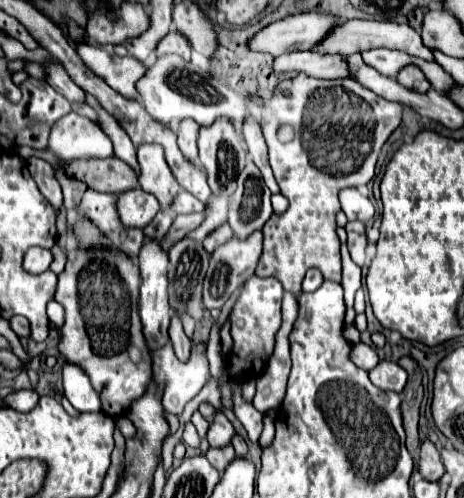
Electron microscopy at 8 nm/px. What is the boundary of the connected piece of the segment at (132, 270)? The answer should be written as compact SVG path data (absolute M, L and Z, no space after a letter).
M97 249L97 251L71 251L71 267L59 275L55 301L65 307L65 325L63 337L59 341L59 351L67 361L81 365L89 377L93 389L99 393L109 407L103 407L103 413L109 417L121 417L129 411L131 401L141 397L151 381L151 353L141 337L139 321L139 269L125 255L115 249Z

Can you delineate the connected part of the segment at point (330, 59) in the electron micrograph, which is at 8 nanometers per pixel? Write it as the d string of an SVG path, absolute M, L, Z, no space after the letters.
M315 49L285 53L283 57L275 59L275 71L303 71L317 79L337 79L337 77L351 77L347 73L347 65L343 65L345 55L331 55L331 53L315 53Z

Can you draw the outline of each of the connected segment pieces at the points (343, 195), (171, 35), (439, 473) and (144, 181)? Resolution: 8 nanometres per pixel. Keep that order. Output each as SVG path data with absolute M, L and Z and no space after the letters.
M341 189L339 191L339 201L341 201L341 209L345 211L349 221L371 221L375 207L373 203L361 195L357 189Z
M169 31L157 45L157 55L165 53L177 53L183 59L191 59L191 43L187 41L187 37L183 37L183 33Z
M431 441L421 443L421 459L419 459L419 471L423 479L427 481L439 481L445 473L445 467L441 463L441 455L437 447Z
M155 143L139 145L137 147L137 161L141 167L141 173L139 173L141 187L145 191L153 193L159 199L161 207L167 209L171 199L177 195L177 191L181 187L165 161L163 147L155 145Z

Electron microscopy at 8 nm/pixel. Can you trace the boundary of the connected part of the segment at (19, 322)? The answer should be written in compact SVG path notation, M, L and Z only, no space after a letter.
M17 315L17 317L13 317L11 321L11 329L21 337L21 339L27 339L29 335L31 335L31 327L29 327L29 321L27 321L27 317L21 317L21 315Z

